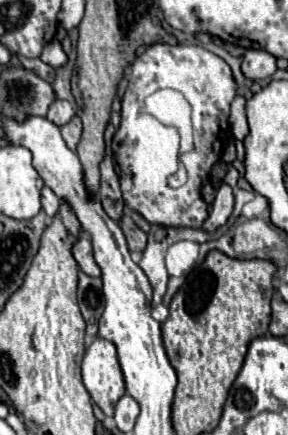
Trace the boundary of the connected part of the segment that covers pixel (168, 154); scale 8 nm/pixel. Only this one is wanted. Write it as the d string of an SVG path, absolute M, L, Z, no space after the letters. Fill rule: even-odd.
M154 43L132 63L128 89L122 97L120 127L116 129L112 139L114 161L118 165L120 189L126 207L140 213L150 225L196 227L196 229L202 227L202 223L208 217L208 205L202 197L202 185L208 179L212 165L220 159L222 149L230 137L228 113L234 95L236 95L236 83L228 63L198 45ZM162 87L178 89L186 95L186 99L192 105L192 121L188 117L188 105L180 101L180 93L156 93L156 97L148 101L148 109L152 109L152 113L156 113L156 117L160 117L164 125L158 123L152 115L142 115L144 99ZM192 123L194 123L194 141L192 141ZM176 131L180 133L180 157L188 153L184 157L188 173L182 163L178 169ZM166 179L168 185L178 189L168 187Z

